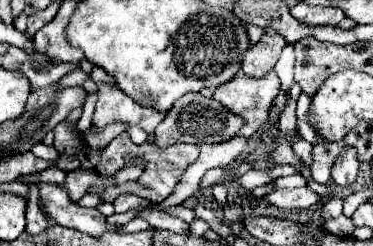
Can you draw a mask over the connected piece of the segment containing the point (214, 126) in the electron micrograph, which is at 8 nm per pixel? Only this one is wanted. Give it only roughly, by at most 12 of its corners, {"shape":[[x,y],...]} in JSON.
{"shape":[[187,93],[157,125],[155,145],[219,143],[243,119]]}

